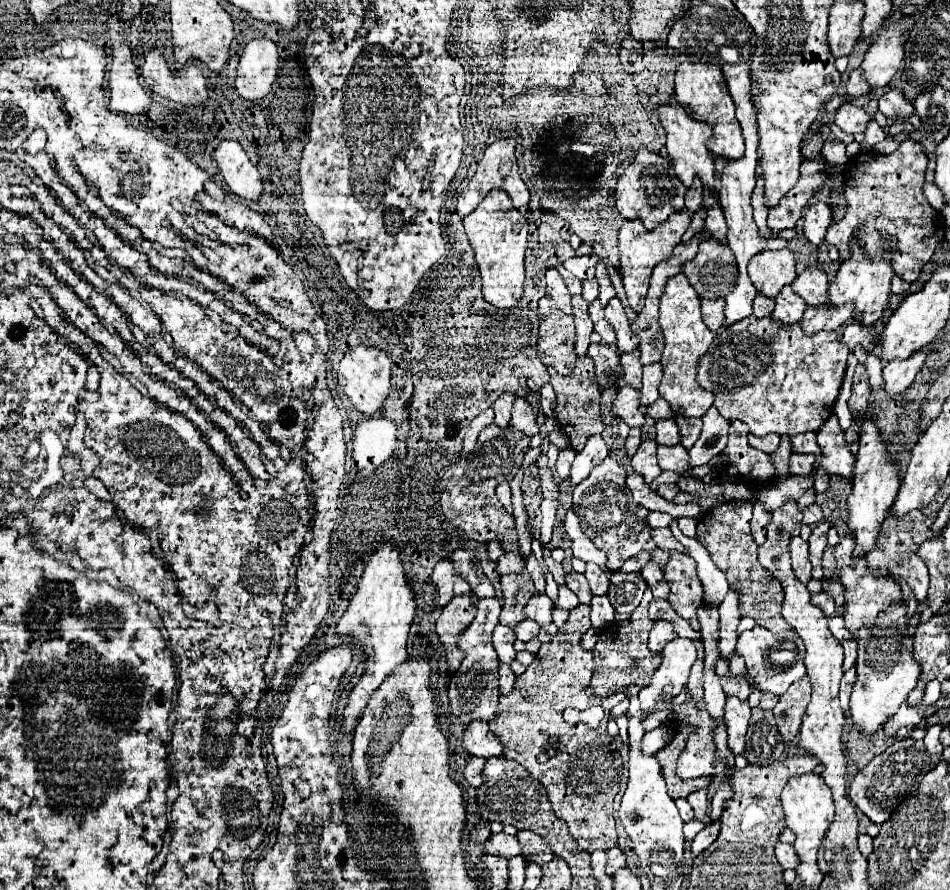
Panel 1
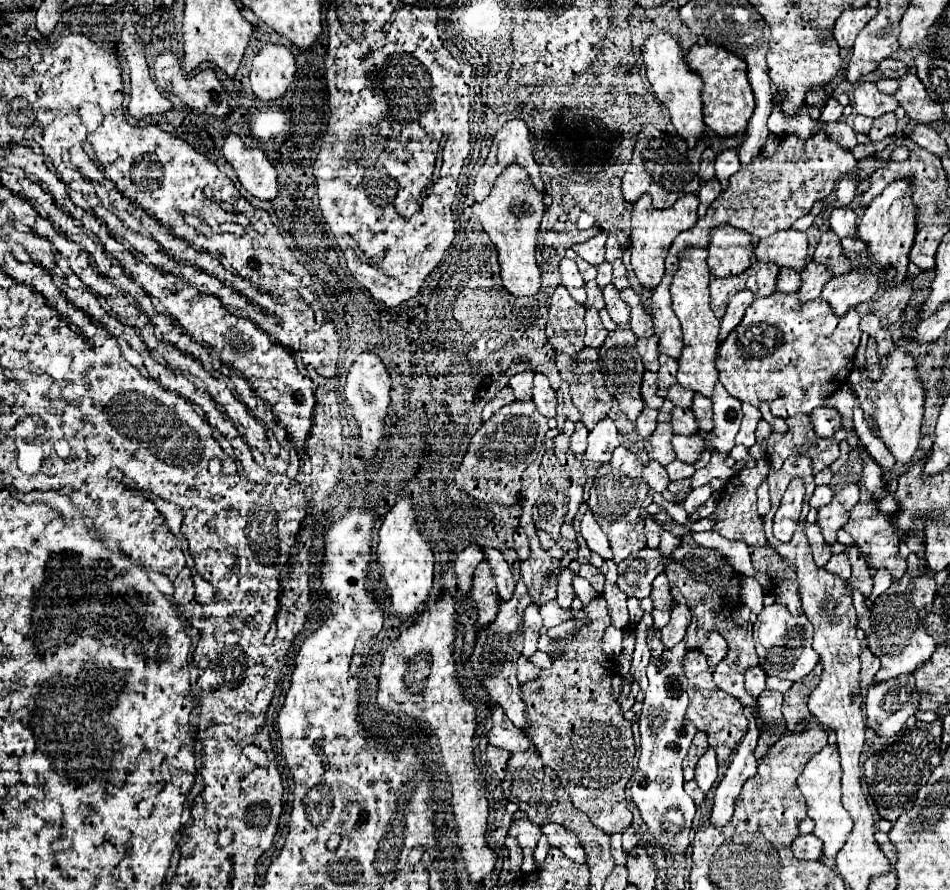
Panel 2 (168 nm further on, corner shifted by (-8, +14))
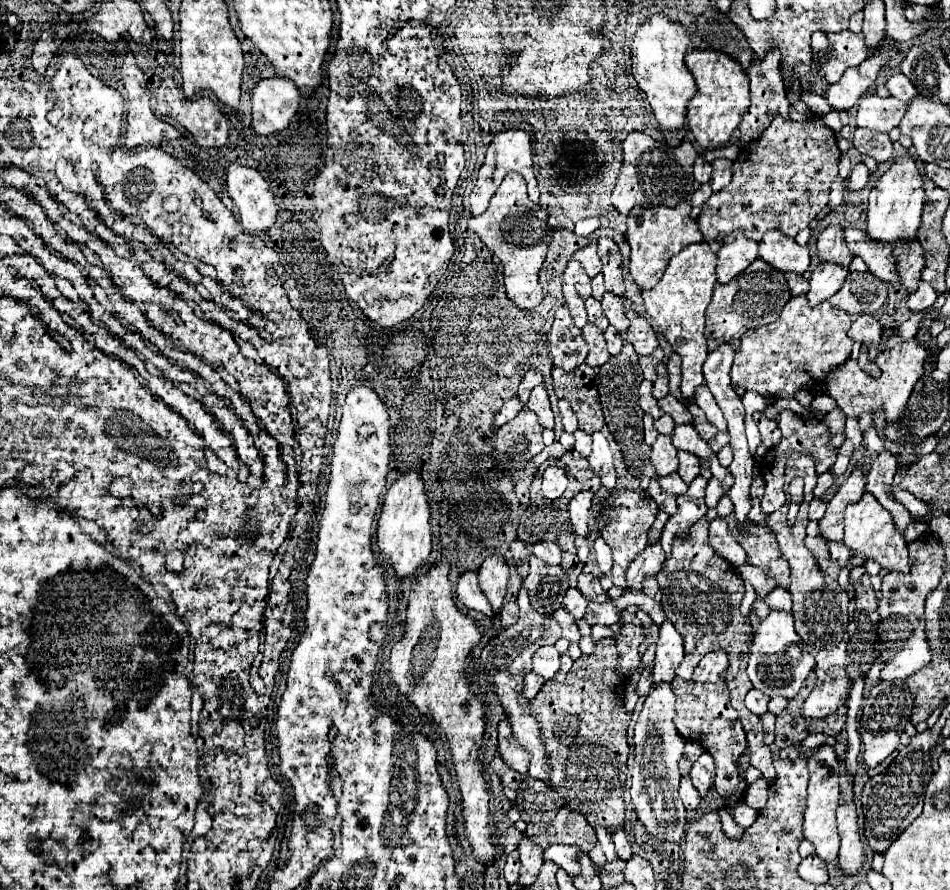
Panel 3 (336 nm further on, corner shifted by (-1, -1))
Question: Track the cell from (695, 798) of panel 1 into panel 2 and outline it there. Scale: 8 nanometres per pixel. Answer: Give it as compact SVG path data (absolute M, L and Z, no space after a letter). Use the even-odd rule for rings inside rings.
M712 747L706 749L706 753L700 757L696 765L696 783L704 793L708 793L718 777L718 761L716 761L716 751Z

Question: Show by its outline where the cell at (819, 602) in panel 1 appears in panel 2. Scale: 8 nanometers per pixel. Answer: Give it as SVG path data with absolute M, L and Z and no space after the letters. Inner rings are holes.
M842 551L842 553L838 553L838 555L832 555L830 557L830 563L826 565L826 569L832 573L838 573L838 577L842 577L842 579L850 579L850 561L848 561L848 555Z

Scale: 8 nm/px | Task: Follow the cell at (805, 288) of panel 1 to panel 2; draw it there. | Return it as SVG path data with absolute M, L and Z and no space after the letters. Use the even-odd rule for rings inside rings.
M826 231L814 251L814 261L820 261L822 265L828 265L834 275L844 275L852 269L850 259L846 257L840 237L836 237L832 231Z

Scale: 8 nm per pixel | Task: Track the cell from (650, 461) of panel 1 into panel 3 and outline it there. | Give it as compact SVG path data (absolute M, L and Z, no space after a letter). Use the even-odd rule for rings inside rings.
M657 436L651 446L651 464L659 478L677 472L677 448L671 444L671 436Z

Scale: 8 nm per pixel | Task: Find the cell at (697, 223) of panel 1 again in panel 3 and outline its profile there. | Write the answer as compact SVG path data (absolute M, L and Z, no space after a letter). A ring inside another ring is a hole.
M703 184L693 196L691 196L691 206L693 206L693 210L691 210L691 216L693 216L693 220L697 220L697 216L699 216L699 212L701 212L701 208L703 208L703 204L711 198L711 184Z

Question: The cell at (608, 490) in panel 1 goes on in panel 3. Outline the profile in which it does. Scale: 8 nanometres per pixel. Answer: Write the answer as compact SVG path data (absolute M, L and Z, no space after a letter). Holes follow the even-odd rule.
M621 488L621 490L611 490L611 494L605 498L605 504L597 510L595 514L595 524L599 528L601 538L605 540L605 544L613 550L613 584L619 588L625 588L625 570L631 564L631 560L637 558L637 552L641 552L641 548L645 548L647 544L647 532L651 528L651 524L657 518L657 504L653 504L653 498L645 496L645 494L637 494L635 490L629 488Z

